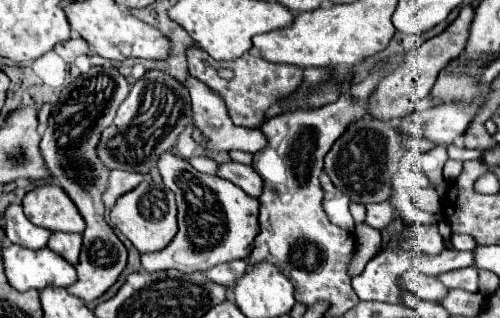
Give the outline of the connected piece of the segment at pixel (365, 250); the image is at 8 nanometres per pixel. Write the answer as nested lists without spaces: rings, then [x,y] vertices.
[[[358,223],[356,225],[354,237],[356,237],[356,251],[354,251],[354,259],[350,261],[352,277],[362,275],[366,263],[382,249],[380,231],[370,227],[370,225],[366,225],[366,223]]]

